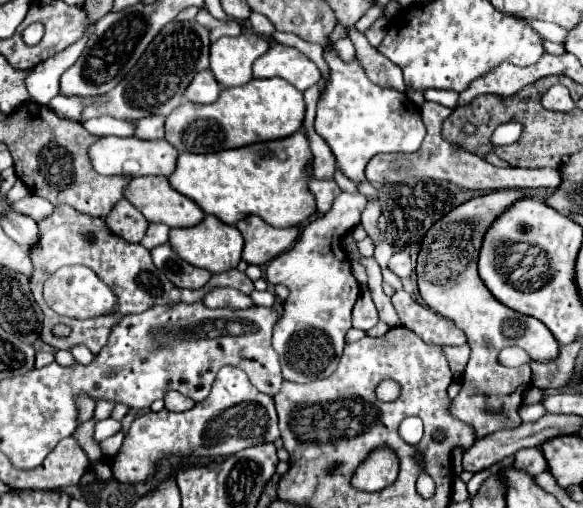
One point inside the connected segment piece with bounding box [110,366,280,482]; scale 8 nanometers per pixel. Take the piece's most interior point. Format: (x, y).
(235, 415)

